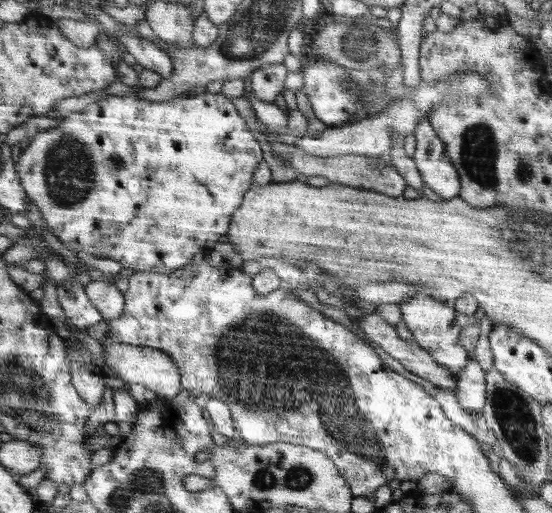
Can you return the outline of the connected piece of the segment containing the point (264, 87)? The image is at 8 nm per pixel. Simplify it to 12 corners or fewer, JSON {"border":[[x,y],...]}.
{"border":[[282,64],[250,74],[253,94],[274,102],[288,76]]}

